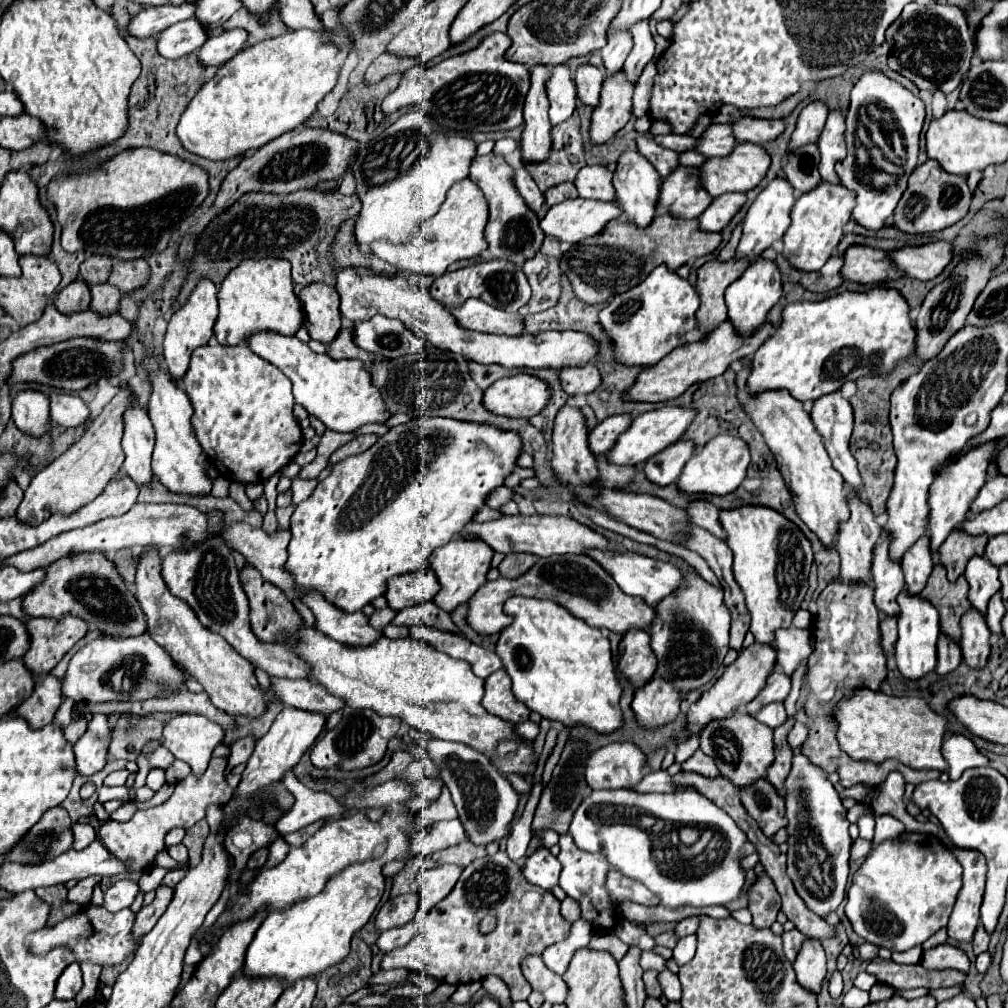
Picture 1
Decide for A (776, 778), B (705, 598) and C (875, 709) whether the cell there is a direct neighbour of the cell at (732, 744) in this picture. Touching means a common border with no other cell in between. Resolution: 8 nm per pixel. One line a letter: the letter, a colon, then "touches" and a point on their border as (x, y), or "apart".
A: touches (774, 754)
B: apart
C: apart

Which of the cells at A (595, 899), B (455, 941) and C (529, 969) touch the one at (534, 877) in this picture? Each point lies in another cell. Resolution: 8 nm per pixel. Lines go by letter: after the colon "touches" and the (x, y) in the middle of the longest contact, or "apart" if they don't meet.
A: touches (561, 869)
B: touches (532, 883)
C: apart

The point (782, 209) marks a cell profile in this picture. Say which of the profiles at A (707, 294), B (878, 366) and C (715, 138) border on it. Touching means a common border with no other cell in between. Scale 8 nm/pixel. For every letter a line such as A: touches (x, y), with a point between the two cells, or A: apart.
A: touches (742, 260)
B: apart
C: apart

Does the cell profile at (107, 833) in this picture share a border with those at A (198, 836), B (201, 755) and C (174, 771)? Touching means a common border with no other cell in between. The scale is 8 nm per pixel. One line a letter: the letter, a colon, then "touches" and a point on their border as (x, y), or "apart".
A: touches (195, 823)
B: touches (203, 772)
C: touches (182, 779)

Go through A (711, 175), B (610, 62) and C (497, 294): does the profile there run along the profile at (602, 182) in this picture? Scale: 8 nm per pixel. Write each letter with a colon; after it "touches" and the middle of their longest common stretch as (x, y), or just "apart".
A: apart
B: apart
C: apart

